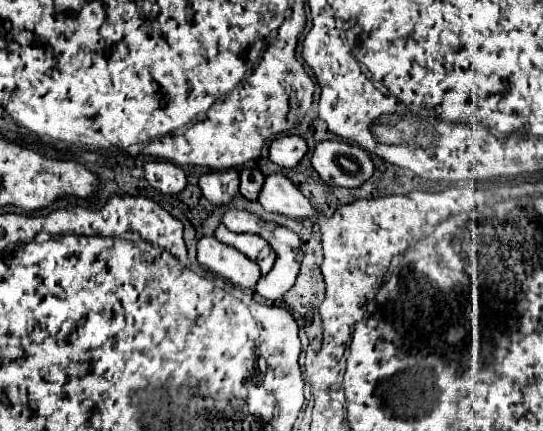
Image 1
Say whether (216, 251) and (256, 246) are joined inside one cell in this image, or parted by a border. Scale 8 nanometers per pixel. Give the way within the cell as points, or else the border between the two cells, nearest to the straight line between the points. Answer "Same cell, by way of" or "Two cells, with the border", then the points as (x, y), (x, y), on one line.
Two cells, with the border (214, 236), (221, 243), (234, 247), (251, 261), (255, 261), (259, 265), (262, 276)

